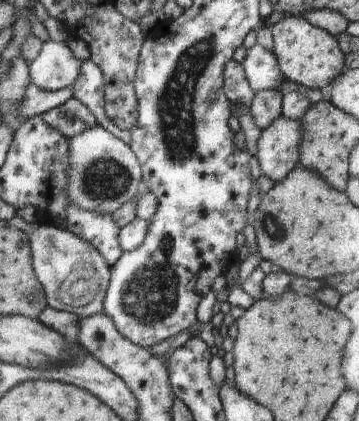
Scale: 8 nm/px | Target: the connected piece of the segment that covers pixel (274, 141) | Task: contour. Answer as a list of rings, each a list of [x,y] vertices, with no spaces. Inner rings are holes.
[[[282,116],[262,132],[255,156],[263,176],[277,183],[300,166],[301,128],[299,121],[291,121]]]

